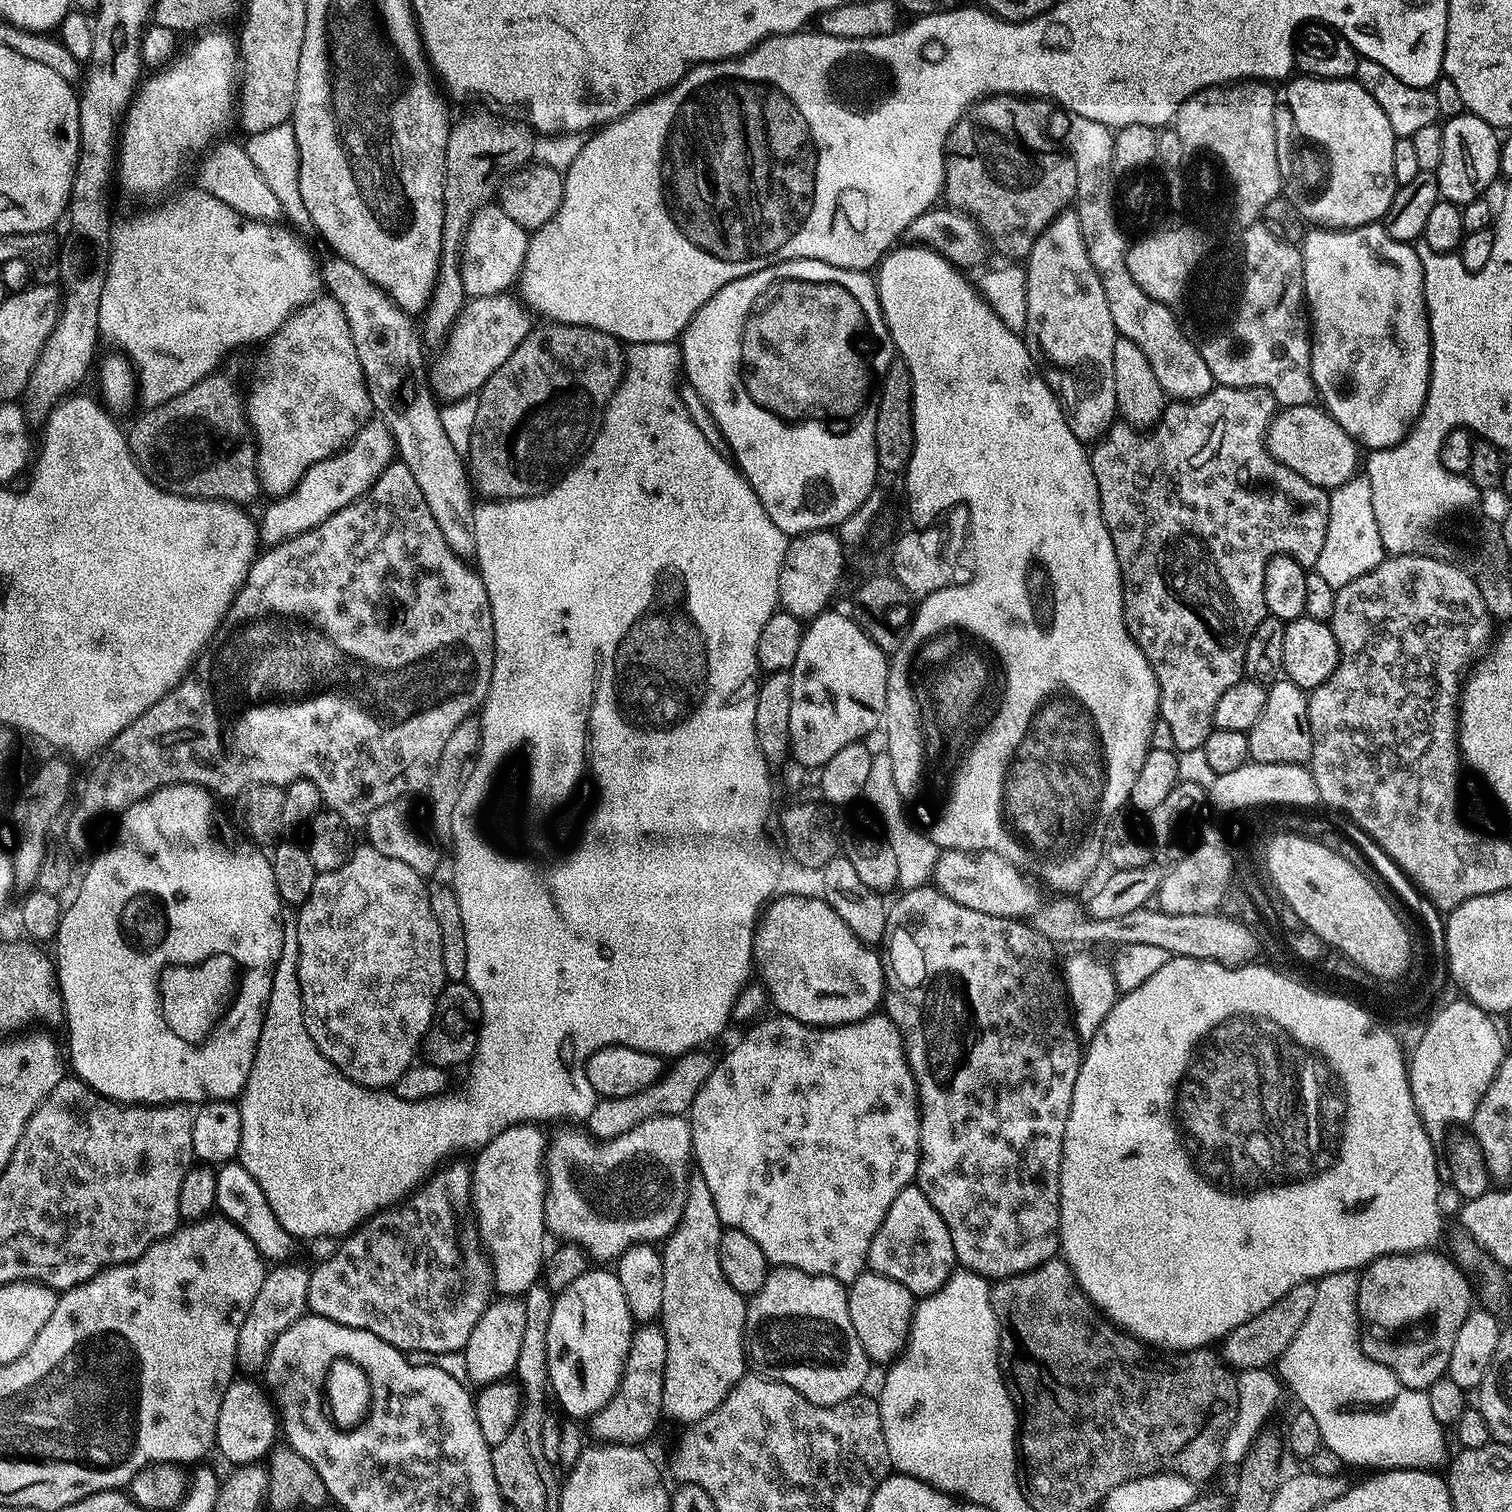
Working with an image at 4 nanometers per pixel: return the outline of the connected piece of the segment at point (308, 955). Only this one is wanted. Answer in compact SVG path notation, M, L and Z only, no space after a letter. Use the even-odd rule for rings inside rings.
M367 842L361 844L361 848L360 845L353 847L351 856L349 856L348 861L344 863L341 868L319 873L314 882L314 890L310 890L310 898L306 898L306 902L299 905L296 914L296 921L298 922L298 982L300 983L300 997L302 998L302 1006L304 1007L304 1025L308 1031L308 1036L314 1038L314 1046L318 1046L320 1053L322 1053L330 1062L334 1062L334 1066L346 1078L350 1078L354 1082L358 1082L367 1088L382 1088L388 1090L395 1085L397 1078L401 1076L407 1068L412 1067L414 1061L417 1059L418 1053L421 1051L424 1043L424 1036L427 1034L428 1028L432 1025L432 1016L436 1012L436 1000L440 996L440 993L444 991L446 977L444 974L444 967L442 966L442 934L438 930L438 918L434 918L434 914L432 913L430 894L428 893L428 884L426 883L425 877L421 876L420 873L415 872L415 870L408 866L406 862L382 854L382 850L374 850L372 845ZM344 962L348 962L350 966L348 966L348 968L332 968L332 964L344 964Z

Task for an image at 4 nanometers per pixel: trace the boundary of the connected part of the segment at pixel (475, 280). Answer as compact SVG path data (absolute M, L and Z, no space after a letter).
M488 202L477 208L464 231L464 241L460 249L460 273L462 274L462 286L465 297L474 296L498 296L509 291L512 283L517 283L521 277L524 258L528 253L530 239L529 229L518 226L510 214L506 214L495 203Z

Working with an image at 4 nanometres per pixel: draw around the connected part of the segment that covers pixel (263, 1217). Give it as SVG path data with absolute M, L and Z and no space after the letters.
M228 1162L216 1172L216 1208L219 1215L234 1222L254 1242L261 1256L268 1262L288 1262L296 1252L297 1237L291 1236L274 1218L274 1210L270 1210L270 1202L266 1202L266 1194L262 1194L262 1186L250 1178L250 1174L238 1162Z

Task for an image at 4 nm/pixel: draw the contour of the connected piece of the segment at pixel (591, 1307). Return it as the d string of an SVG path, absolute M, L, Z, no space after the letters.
M615 1271L582 1273L566 1290L562 1290L554 1299L554 1314L550 1314L548 1331L548 1382L550 1392L568 1411L572 1418L590 1418L610 1400L620 1384L624 1372L624 1363L632 1345L634 1321L630 1306L626 1306L626 1294L622 1294L622 1282L618 1282Z

